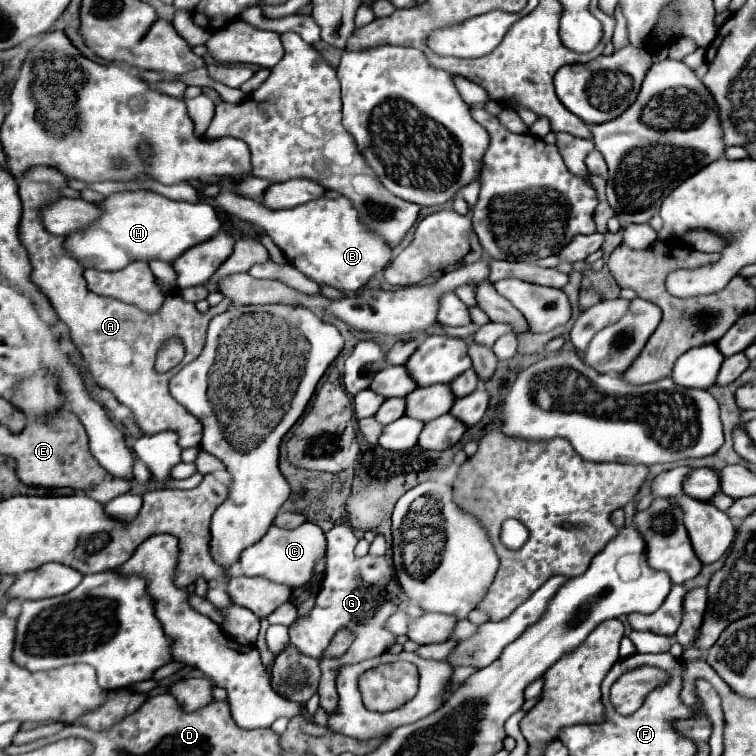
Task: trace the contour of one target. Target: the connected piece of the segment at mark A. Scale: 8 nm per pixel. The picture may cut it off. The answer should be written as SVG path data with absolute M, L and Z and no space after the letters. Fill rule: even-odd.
M29 167L25 177L19 183L19 197L23 201L23 219L19 227L21 241L29 251L29 259L33 265L31 279L33 283L49 297L57 317L69 327L71 339L87 361L87 369L95 383L103 389L109 389L119 403L127 405L133 411L135 423L143 435L153 435L161 431L179 433L179 445L183 449L199 445L203 437L203 425L197 417L193 417L183 405L179 405L169 393L169 379L177 369L185 367L193 359L199 357L205 345L205 331L211 317L221 315L233 307L233 301L221 301L211 307L207 313L199 313L193 303L181 299L177 291L169 291L161 287L167 295L163 307L155 315L147 315L133 305L125 305L111 297L101 297L91 293L83 279L83 267L63 249L63 237L49 235L39 223L39 207L47 201L59 197L59 187L65 185L65 177L53 167ZM169 337L181 337L185 343L183 361L167 371L157 373L153 363L161 343Z

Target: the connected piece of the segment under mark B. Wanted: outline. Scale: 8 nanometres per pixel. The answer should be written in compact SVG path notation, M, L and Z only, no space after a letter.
M223 187L217 199L205 197L205 201L213 207L223 207L229 215L237 215L239 219L265 229L275 241L275 245L283 251L289 265L305 273L315 283L327 283L335 289L361 289L375 273L385 269L385 265L393 257L391 247L387 247L387 243L381 241L381 237L369 233L365 225L361 225L361 221L357 219L357 211L345 197L319 197L293 209L271 211L265 209L259 201L243 199L231 193L227 187Z

